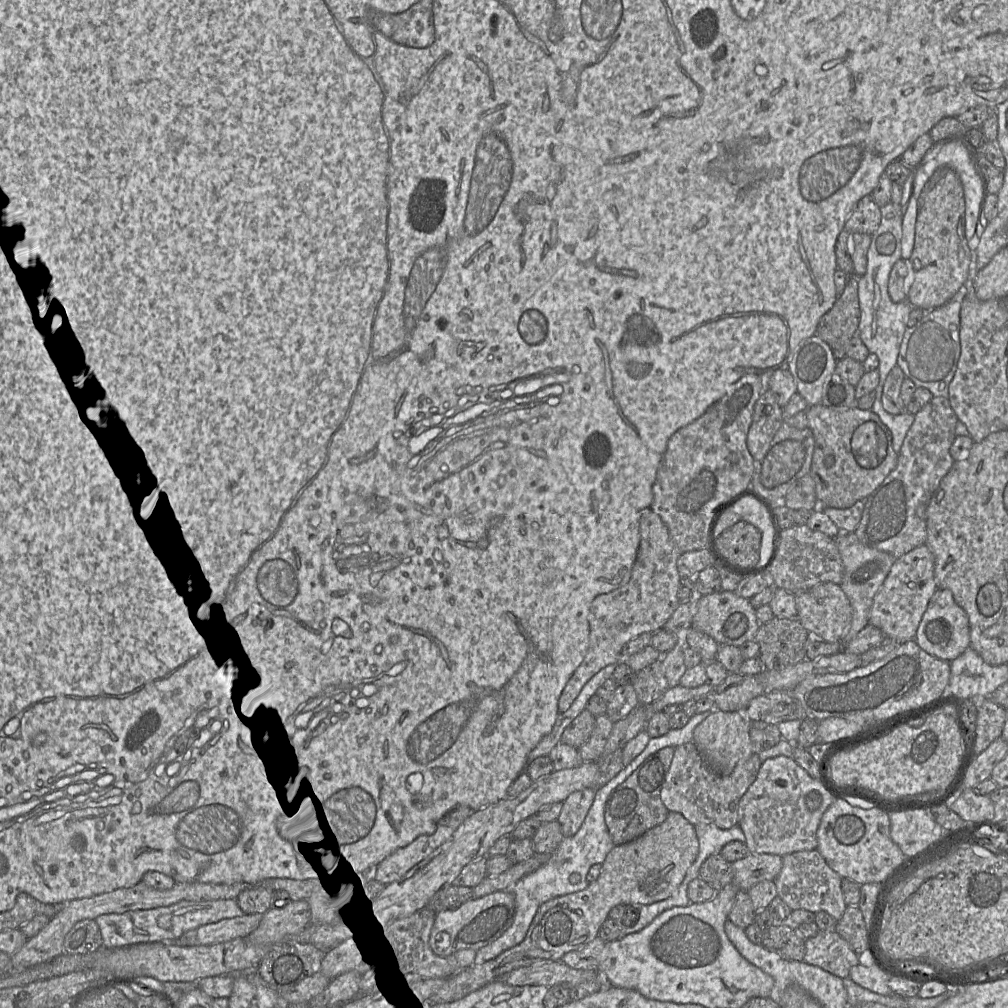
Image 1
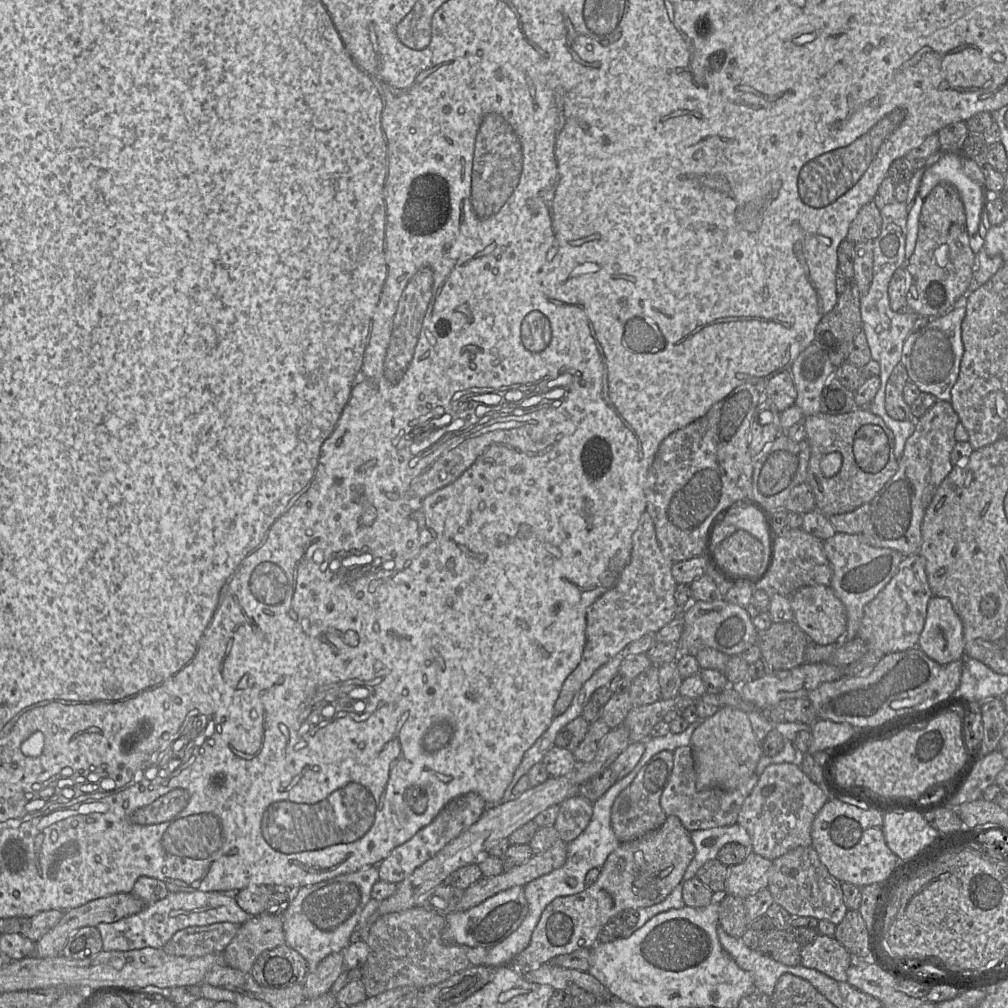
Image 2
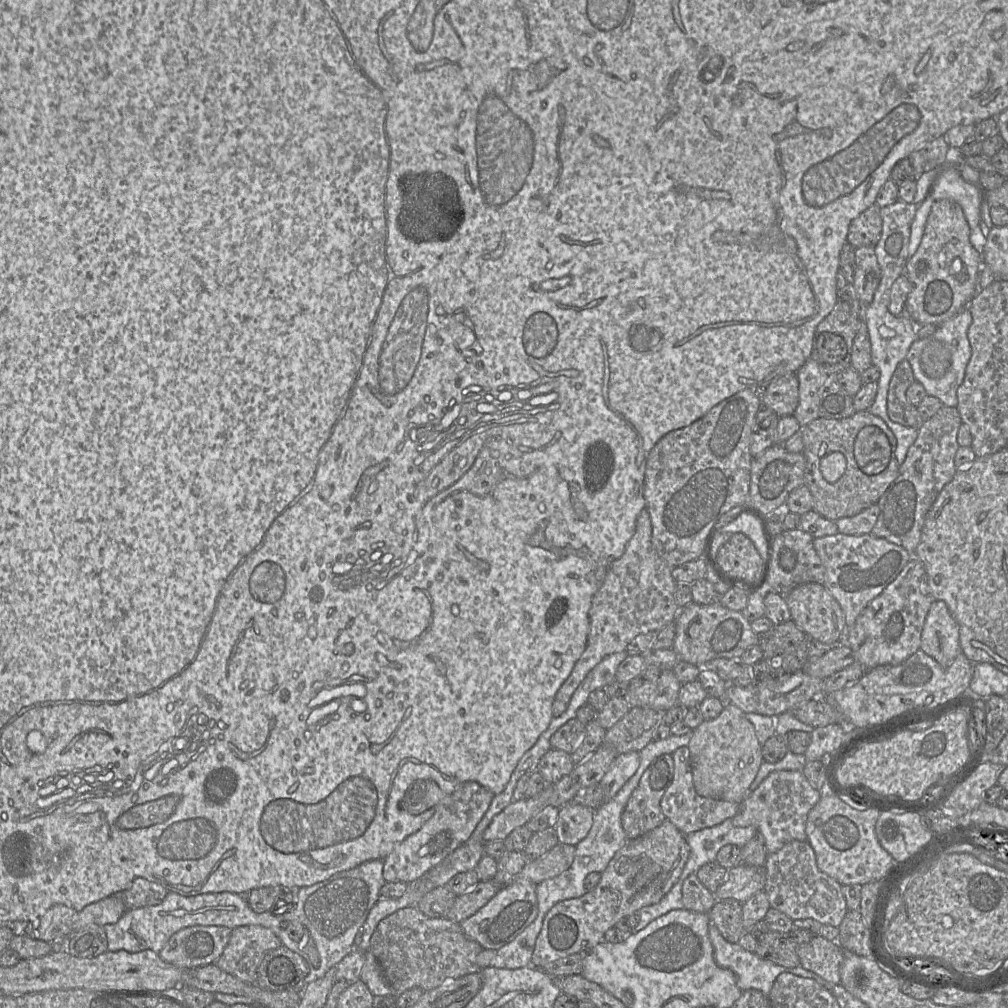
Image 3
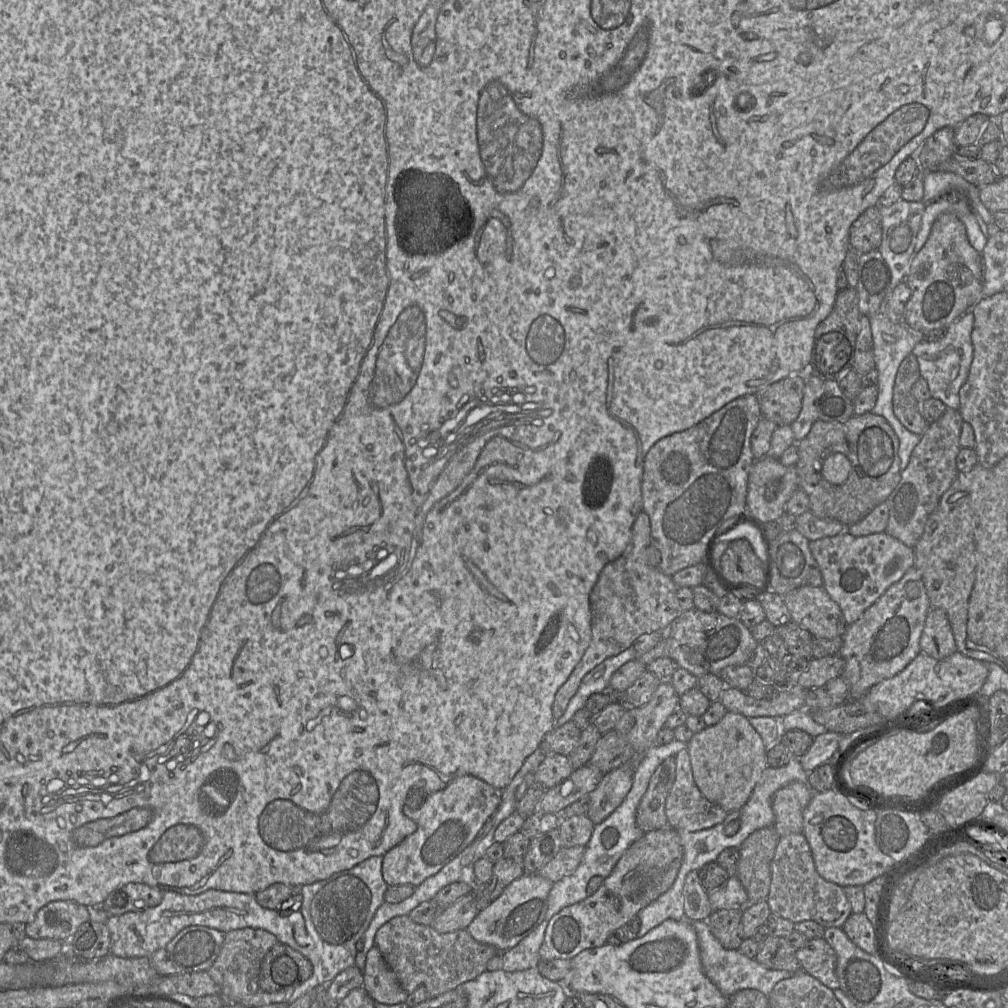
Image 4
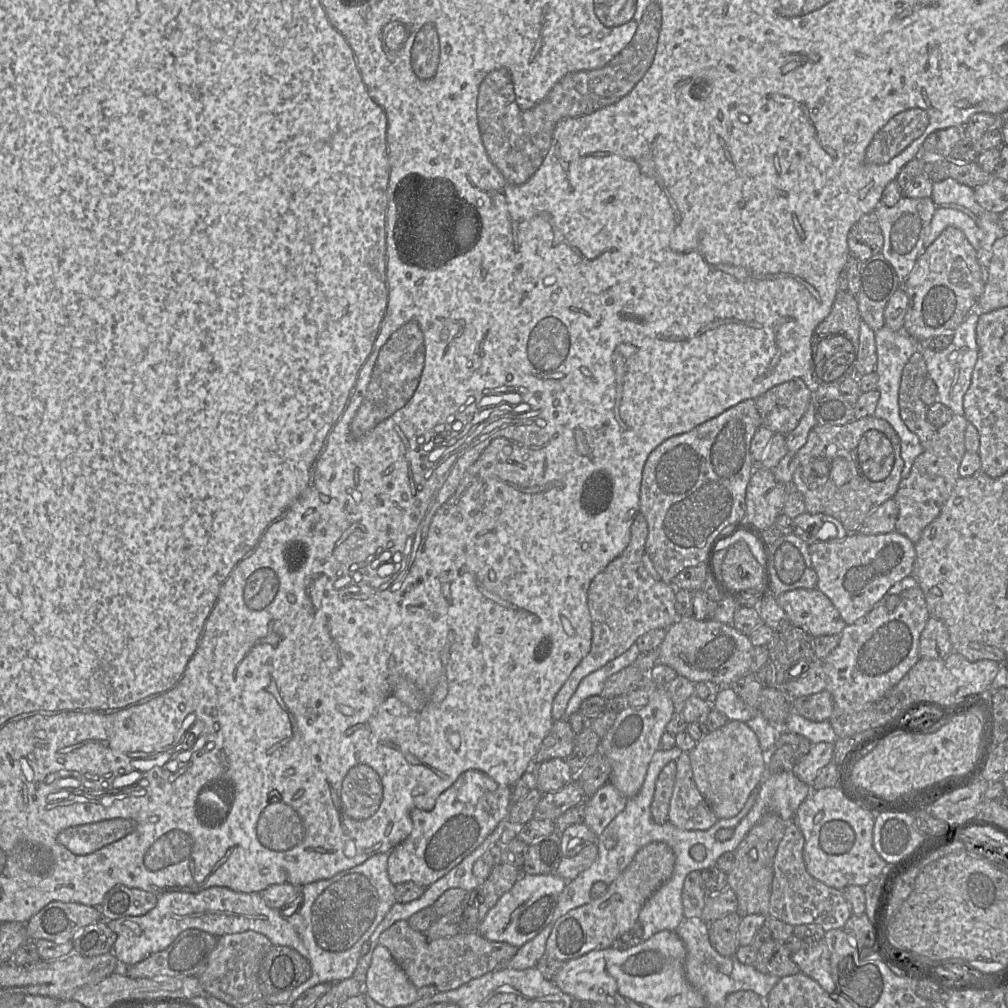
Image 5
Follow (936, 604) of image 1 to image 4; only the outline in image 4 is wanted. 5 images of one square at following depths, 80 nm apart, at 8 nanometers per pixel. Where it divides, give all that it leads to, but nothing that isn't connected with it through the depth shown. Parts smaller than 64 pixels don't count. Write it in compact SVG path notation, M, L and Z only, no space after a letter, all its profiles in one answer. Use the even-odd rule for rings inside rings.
M931 608L928 611L920 638L920 650L935 659L944 659L957 651L953 631L944 610Z

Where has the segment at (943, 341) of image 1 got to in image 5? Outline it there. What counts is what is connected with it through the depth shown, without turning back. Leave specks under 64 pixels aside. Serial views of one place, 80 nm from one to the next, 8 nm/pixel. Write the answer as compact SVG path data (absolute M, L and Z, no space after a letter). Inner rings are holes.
M974 311L965 318L953 331L952 342L946 349L939 352L928 348L919 350L926 363L928 378L937 386L937 401L947 406L955 415L964 416L963 398L971 384L973 369L978 357L976 326L980 314L982 313Z

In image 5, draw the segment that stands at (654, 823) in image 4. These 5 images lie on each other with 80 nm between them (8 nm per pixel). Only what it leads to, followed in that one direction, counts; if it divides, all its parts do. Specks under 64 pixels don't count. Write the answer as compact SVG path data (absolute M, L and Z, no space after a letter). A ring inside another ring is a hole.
M676 761L666 764L659 773L651 803L651 815L657 824L668 821L670 800L673 793L677 773Z

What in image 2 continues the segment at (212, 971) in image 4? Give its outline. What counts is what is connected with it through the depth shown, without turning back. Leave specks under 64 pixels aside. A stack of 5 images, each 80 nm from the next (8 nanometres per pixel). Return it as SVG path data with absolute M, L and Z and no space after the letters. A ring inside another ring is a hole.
M263 913L240 925L236 935L222 953L223 962L231 968L251 973L255 961L263 952L285 943L280 915Z

